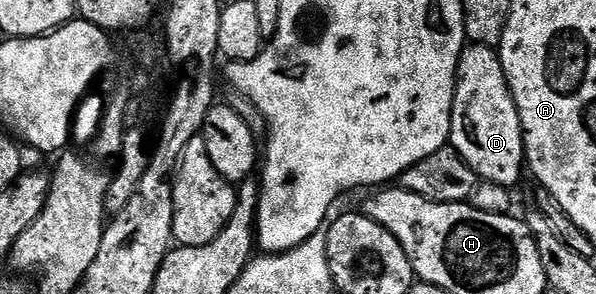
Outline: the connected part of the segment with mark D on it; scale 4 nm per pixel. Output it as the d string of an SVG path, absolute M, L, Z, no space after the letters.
M469 43L461 52L457 64L449 145L476 171L481 181L513 187L521 172L526 172L525 140L519 111L507 87L498 50L492 45Z

